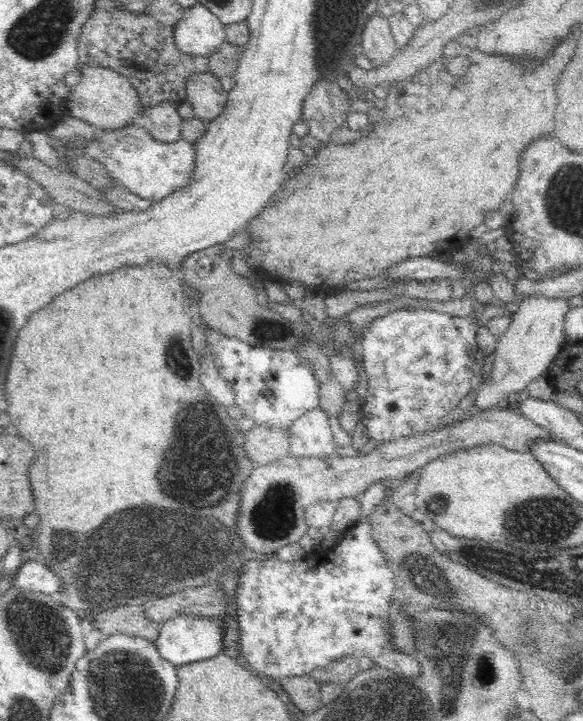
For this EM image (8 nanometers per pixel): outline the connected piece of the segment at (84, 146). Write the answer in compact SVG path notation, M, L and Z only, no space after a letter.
M138 123L118 131L103 132L90 140L75 140L72 149L104 164L116 185L126 187L130 192L155 203L184 188L192 180L196 166L196 149L190 141L158 142Z

